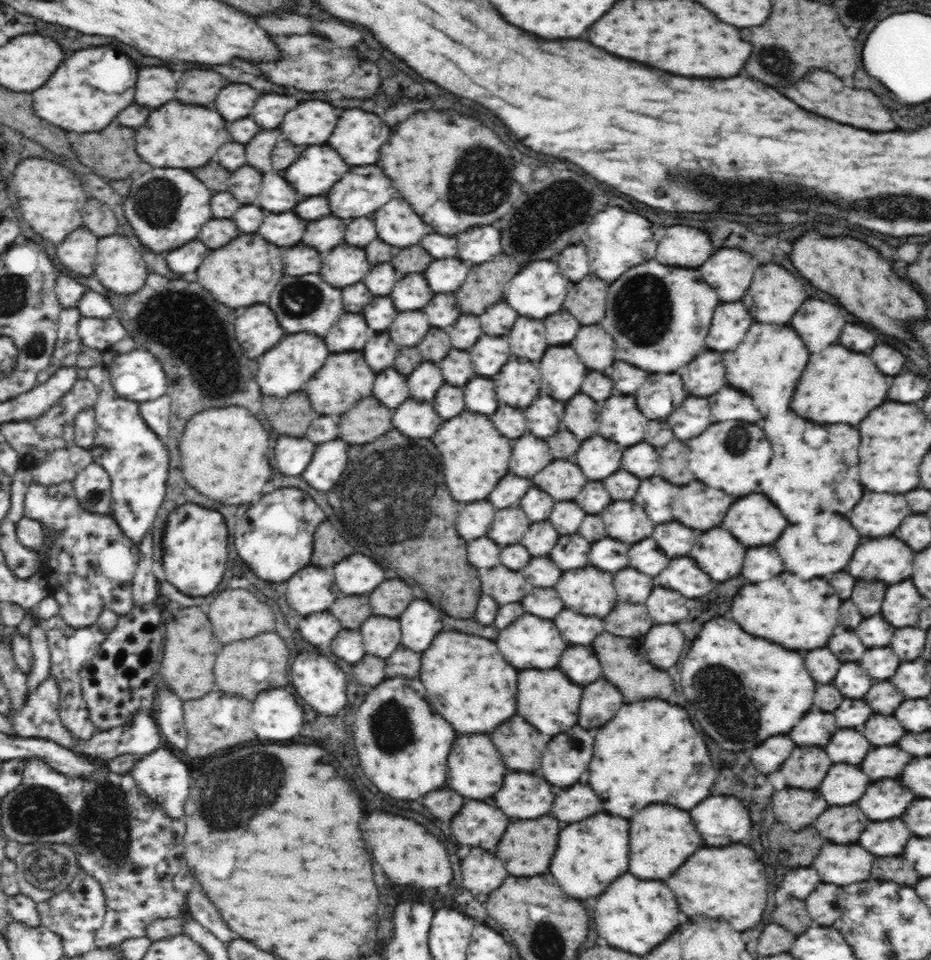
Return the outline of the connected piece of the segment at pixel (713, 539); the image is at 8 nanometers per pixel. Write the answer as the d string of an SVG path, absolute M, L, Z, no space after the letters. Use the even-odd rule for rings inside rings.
M712 528L696 538L690 558L694 558L710 578L724 582L740 574L744 554L746 548L728 530Z

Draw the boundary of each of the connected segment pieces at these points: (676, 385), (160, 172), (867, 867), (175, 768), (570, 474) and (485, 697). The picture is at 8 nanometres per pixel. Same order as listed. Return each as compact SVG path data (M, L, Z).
M650 374L634 396L642 414L658 420L670 416L688 398L688 392L678 374Z
M152 168L136 178L123 203L127 224L152 252L163 253L194 240L200 228L212 220L210 190L190 172L176 168Z
M828 844L820 850L812 866L818 870L824 882L844 886L854 880L870 878L872 864L874 856L856 844Z
M160 747L158 750L154 750L152 754L147 754L138 759L134 768L130 770L130 774L136 781L137 789L146 793L156 805L160 805L166 811L167 818L182 818L188 798L188 790L190 790L191 778L188 766L178 756L174 756L170 750L164 750Z
M556 460L532 478L534 486L548 492L554 500L572 500L586 484L582 470L566 460Z
M440 632L436 634L432 646L422 654L422 670L420 678L430 692L430 702L458 732L468 734L486 734L492 732L498 724L512 718L516 714L516 674L518 670L510 666L502 654L498 652L492 640L460 634L460 632Z

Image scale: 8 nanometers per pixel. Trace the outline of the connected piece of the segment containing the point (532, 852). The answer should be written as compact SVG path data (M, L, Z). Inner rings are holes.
M544 816L544 818L536 818L532 822L510 822L506 828L504 838L498 844L498 858L504 862L506 870L512 876L536 876L536 874L544 874L550 866L550 860L558 848L558 834L560 834L560 826L556 818Z

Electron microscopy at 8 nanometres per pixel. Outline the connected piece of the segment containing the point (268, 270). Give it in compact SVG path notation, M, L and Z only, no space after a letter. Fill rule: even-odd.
M242 234L228 242L224 248L214 250L208 258L204 258L202 266L197 268L198 274L193 278L197 280L220 304L228 308L252 306L252 304L266 304L270 292L274 290L276 282L282 278L282 258L280 248L266 242L256 234Z

